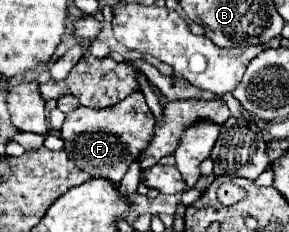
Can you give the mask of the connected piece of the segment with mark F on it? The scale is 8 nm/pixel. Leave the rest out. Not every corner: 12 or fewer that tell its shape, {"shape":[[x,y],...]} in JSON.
{"shape":[[143,92],[111,108],[79,106],[65,152],[93,178],[119,182],[149,144]]}

